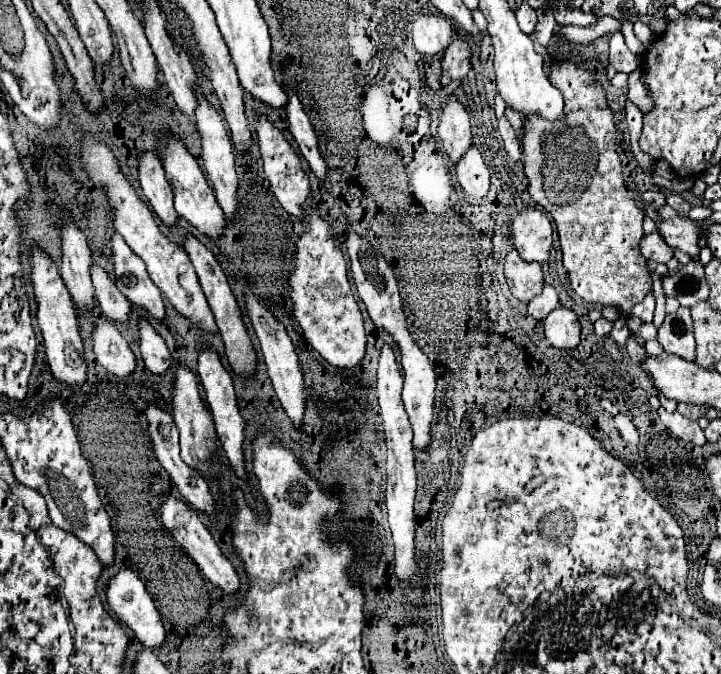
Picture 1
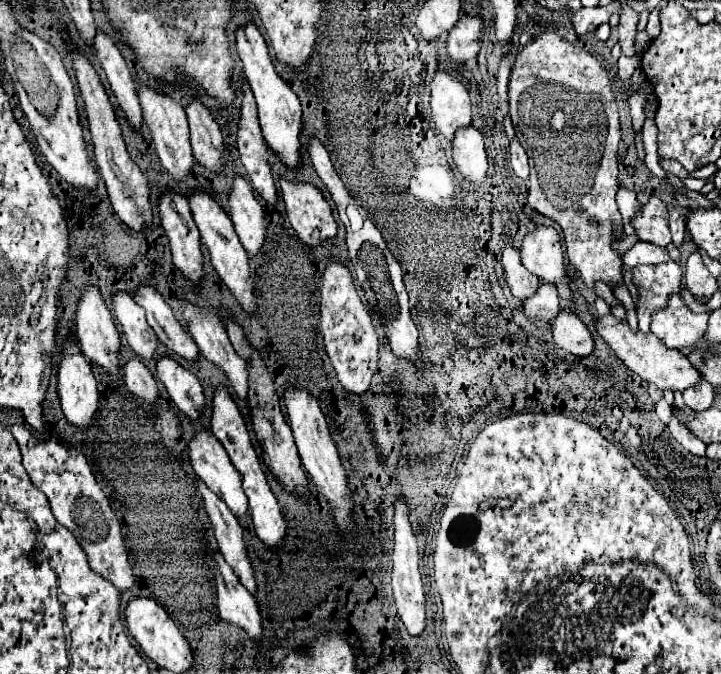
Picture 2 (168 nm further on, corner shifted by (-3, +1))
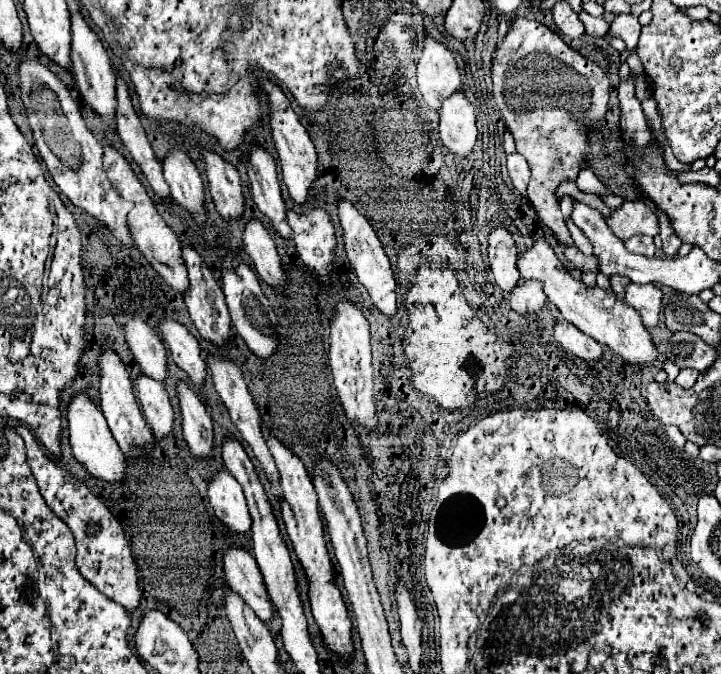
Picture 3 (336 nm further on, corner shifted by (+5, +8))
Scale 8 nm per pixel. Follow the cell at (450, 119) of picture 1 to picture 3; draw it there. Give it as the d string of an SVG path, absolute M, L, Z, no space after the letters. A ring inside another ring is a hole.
M432 38L424 40L424 52L418 62L418 88L432 110L442 108L442 100L460 90L460 72L446 44Z

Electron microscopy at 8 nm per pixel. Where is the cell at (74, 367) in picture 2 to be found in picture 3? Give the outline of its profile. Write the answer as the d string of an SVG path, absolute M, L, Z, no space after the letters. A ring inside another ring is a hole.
M76 394L66 406L66 418L68 418L70 446L72 446L72 452L74 452L76 460L82 462L88 468L88 472L96 478L102 478L102 480L112 482L112 484L122 482L124 468L126 468L124 454L120 452L106 420L104 420L104 414L96 406L96 402L88 394Z

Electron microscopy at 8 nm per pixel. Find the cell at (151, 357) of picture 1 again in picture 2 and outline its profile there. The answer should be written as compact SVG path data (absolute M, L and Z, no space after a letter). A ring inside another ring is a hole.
M170 357L158 359L156 371L160 381L166 385L166 391L170 399L176 403L176 407L190 421L198 421L204 407L204 393L200 381Z

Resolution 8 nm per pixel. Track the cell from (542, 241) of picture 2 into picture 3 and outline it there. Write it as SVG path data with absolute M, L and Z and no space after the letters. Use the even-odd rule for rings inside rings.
M538 238L526 252L518 258L518 270L522 278L540 280L544 284L544 292L552 304L562 312L562 318L578 326L584 334L594 338L596 342L612 348L618 356L622 356L624 362L630 366L650 366L658 362L658 348L652 342L652 336L648 328L642 324L642 318L636 310L632 310L630 304L618 300L614 292L604 292L602 288L594 286L588 288L584 282L574 280L572 274L564 268L560 258L554 254L546 238Z

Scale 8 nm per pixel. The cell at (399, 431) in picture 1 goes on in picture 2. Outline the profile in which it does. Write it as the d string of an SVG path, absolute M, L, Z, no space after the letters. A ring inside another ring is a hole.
M404 497L396 499L394 503L394 525L396 525L396 539L394 539L394 571L392 571L392 589L394 589L394 601L398 607L398 615L406 627L406 631L416 637L424 631L424 589L420 581L420 571L418 571L418 547L416 547L416 537L412 533L410 521L408 521L408 505Z

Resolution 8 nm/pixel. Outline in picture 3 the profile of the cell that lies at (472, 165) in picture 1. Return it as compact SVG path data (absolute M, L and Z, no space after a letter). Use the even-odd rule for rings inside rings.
M456 92L452 94L452 98L444 100L444 106L440 110L440 140L452 154L460 158L466 158L476 144L476 136L464 136L464 132L478 132L478 128L474 108L466 100L466 96L464 96L464 120L462 120L462 92Z

